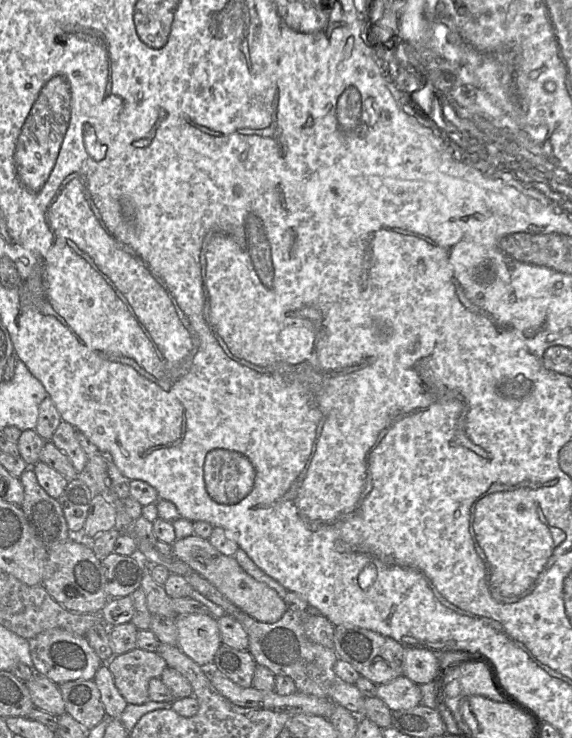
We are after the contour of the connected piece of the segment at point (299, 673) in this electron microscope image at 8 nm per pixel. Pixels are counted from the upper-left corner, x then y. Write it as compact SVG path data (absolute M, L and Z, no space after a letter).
M287 609L275 623L257 621L244 611L234 618L241 624L249 638L248 651L257 665L270 669L275 675L286 675L293 679L297 691L319 698L329 697L332 685L338 680L334 670L338 660L335 648L327 648L308 639L304 630L306 611Z

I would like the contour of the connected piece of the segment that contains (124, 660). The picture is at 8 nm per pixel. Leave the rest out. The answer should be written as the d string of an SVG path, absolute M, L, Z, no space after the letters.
M136 647L126 653L114 655L107 667L126 702L141 705L150 701L149 681L160 678L167 663L156 652Z

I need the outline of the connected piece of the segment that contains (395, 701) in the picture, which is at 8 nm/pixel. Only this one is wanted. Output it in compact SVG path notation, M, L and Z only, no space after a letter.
M404 675L378 685L376 697L392 711L411 709L422 702L420 686Z

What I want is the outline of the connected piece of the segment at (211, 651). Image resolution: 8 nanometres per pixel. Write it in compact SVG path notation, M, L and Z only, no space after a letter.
M186 614L174 620L178 648L202 668L209 667L222 645L217 619L212 615Z

